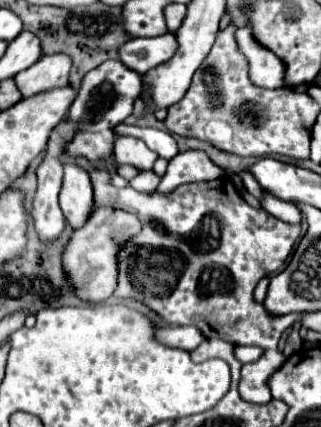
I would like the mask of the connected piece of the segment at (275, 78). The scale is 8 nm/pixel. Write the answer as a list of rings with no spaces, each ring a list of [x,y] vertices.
[[[244,26],[236,30],[236,42],[240,52],[250,62],[250,80],[262,88],[284,86],[284,62],[252,36],[252,28]]]

